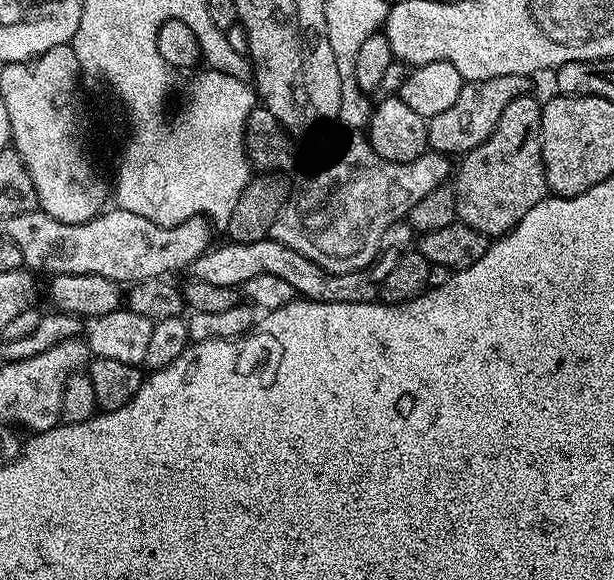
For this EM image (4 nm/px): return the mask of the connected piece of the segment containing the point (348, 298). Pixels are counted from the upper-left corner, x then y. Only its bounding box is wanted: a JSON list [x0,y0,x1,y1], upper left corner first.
[188,238,380,304]

